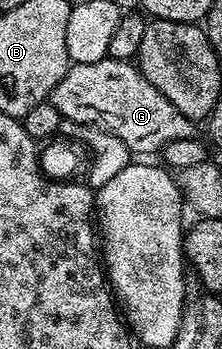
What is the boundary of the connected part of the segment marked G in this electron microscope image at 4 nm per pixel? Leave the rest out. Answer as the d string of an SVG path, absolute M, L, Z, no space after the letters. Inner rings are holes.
M109 57L91 63L75 63L66 76L56 85L49 102L60 109L63 119L80 125L92 125L104 129L104 133L116 133L124 145L138 157L154 157L172 141L195 138L195 120L189 119L147 81L133 62Z

